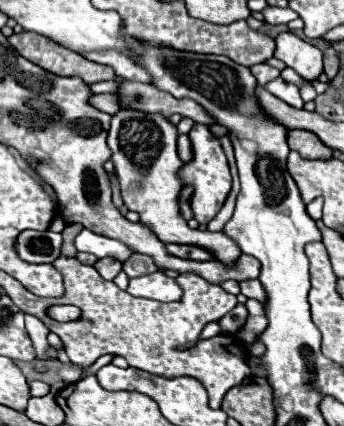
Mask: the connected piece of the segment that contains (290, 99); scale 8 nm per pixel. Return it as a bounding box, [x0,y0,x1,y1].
[265,77,303,109]

